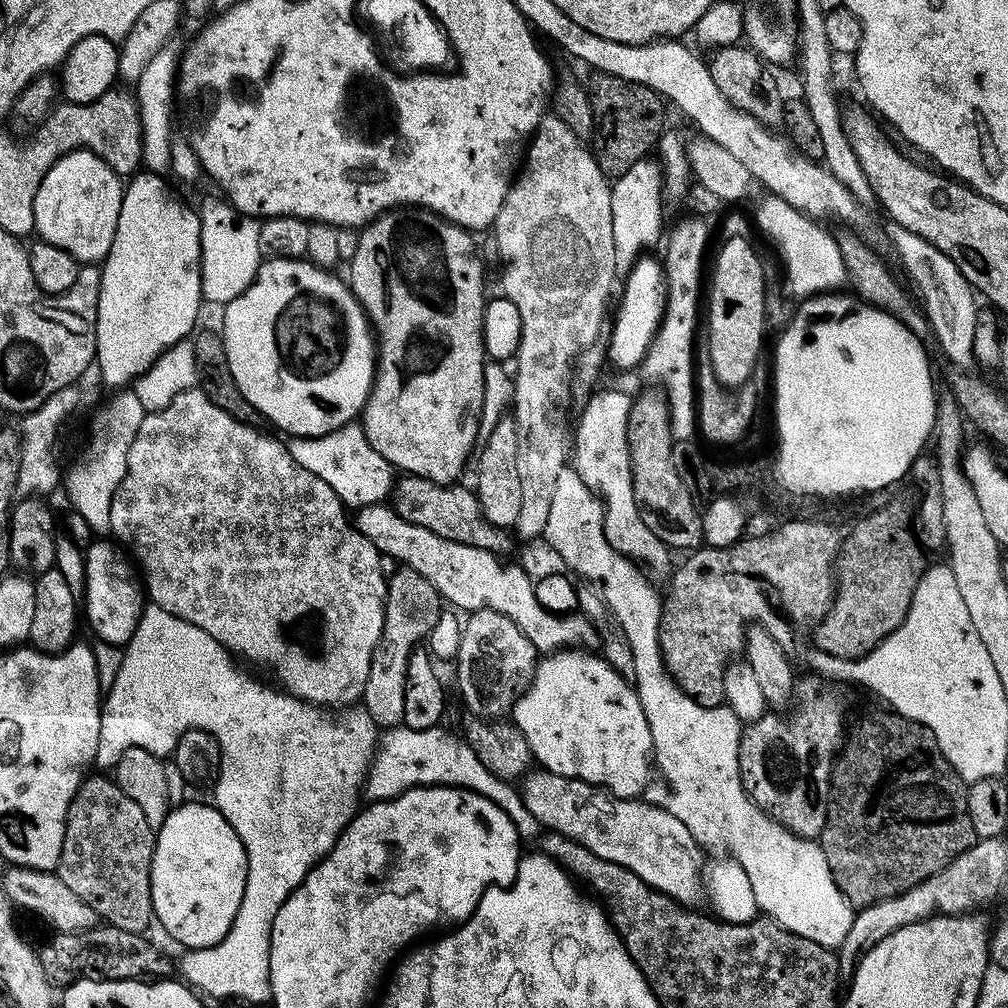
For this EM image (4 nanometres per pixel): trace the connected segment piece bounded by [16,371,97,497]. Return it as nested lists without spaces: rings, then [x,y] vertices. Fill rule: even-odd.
[[[91,371],[84,372],[82,378],[75,384],[58,390],[58,394],[52,394],[50,398],[38,406],[38,410],[27,413],[23,417],[24,426],[19,427],[20,445],[22,446],[22,458],[18,470],[17,493],[21,497],[38,496],[43,497],[44,492],[52,492],[56,487],[61,487],[62,472],[60,476],[60,431],[64,423],[75,414],[84,400],[84,391],[96,384],[97,377]]]

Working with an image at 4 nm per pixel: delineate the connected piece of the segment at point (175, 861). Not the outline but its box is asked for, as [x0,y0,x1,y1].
[150,803,246,949]

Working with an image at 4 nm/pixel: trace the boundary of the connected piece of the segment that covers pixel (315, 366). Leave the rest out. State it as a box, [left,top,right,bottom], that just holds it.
[223,258,378,437]

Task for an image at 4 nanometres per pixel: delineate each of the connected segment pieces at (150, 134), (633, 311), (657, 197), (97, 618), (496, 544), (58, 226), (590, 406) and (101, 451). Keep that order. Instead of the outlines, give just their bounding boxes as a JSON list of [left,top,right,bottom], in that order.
[[134,39,180,174],[607,259,666,369],[612,158,664,266],[85,539,146,648],[394,474,513,556],[34,148,125,265],[570,391,670,573],[66,390,146,534]]

